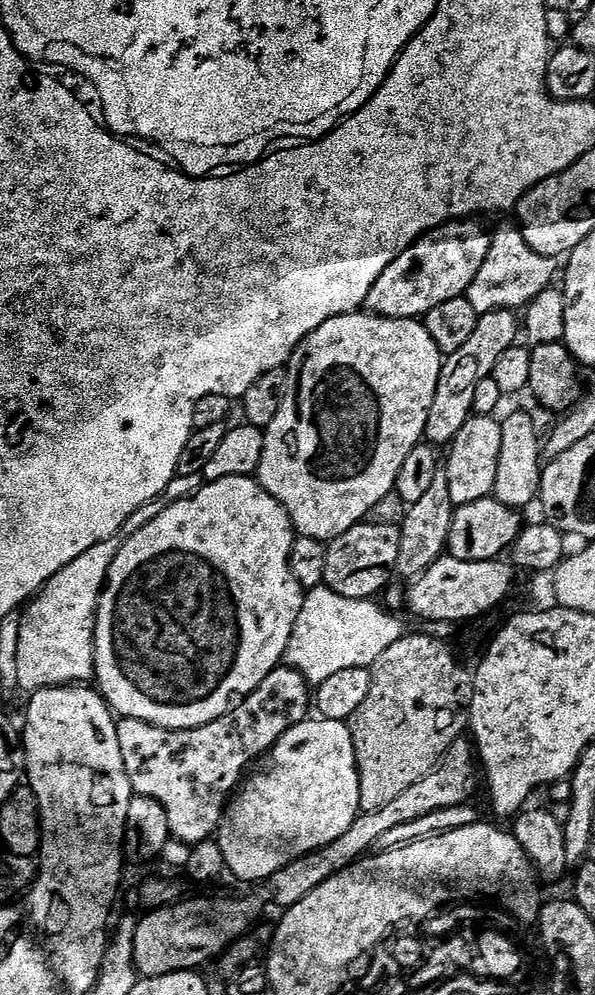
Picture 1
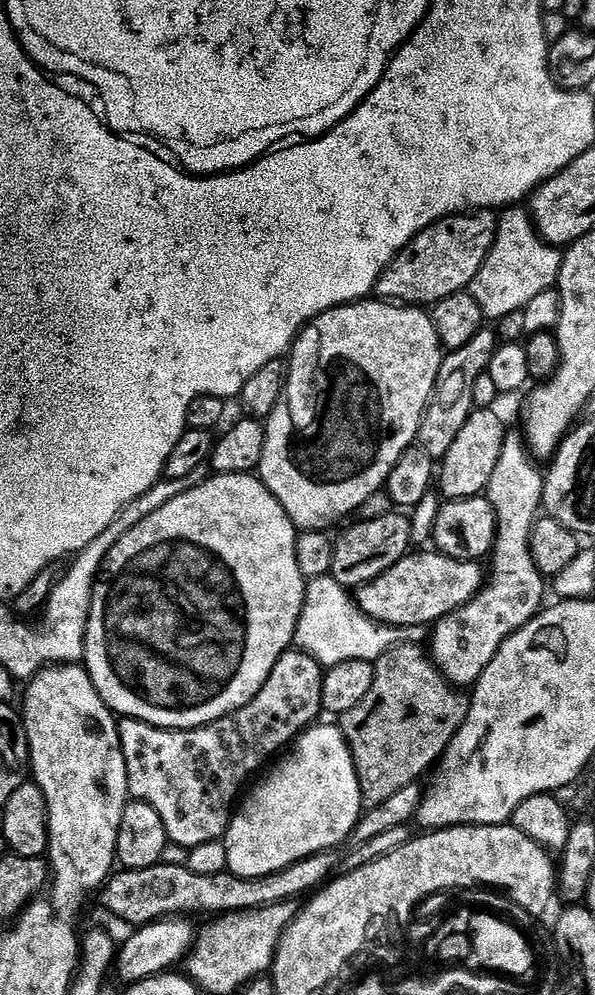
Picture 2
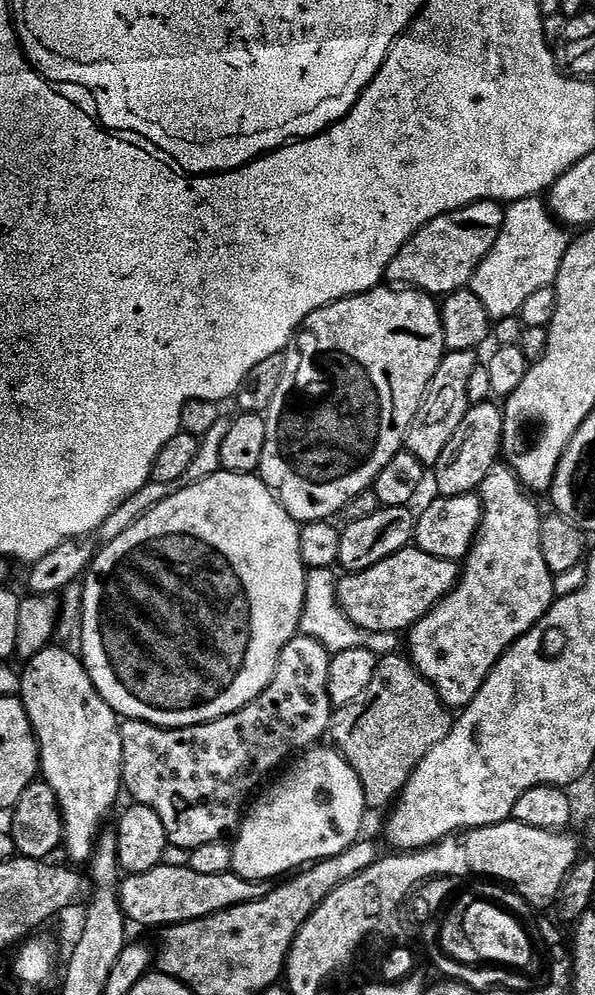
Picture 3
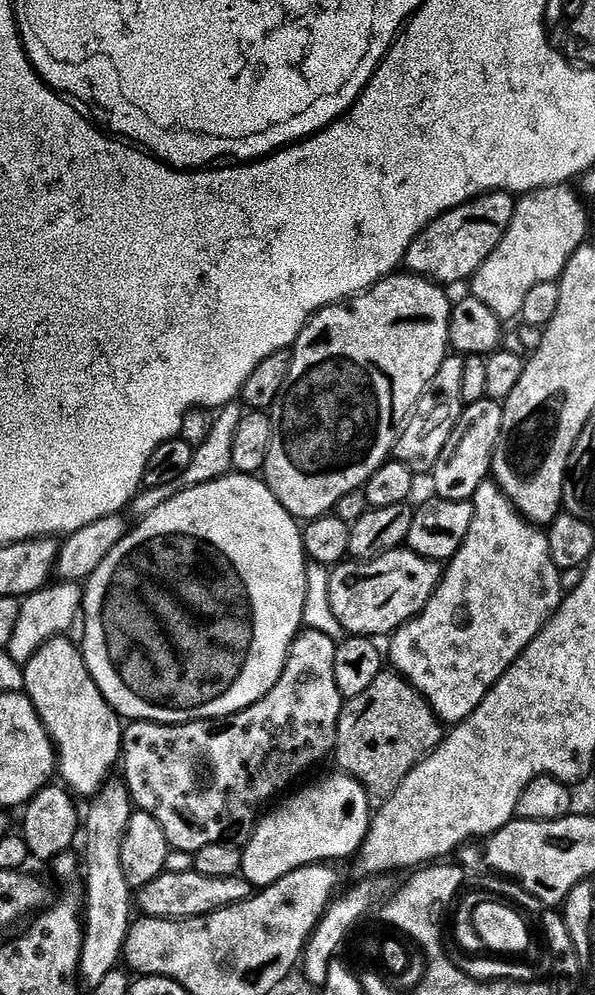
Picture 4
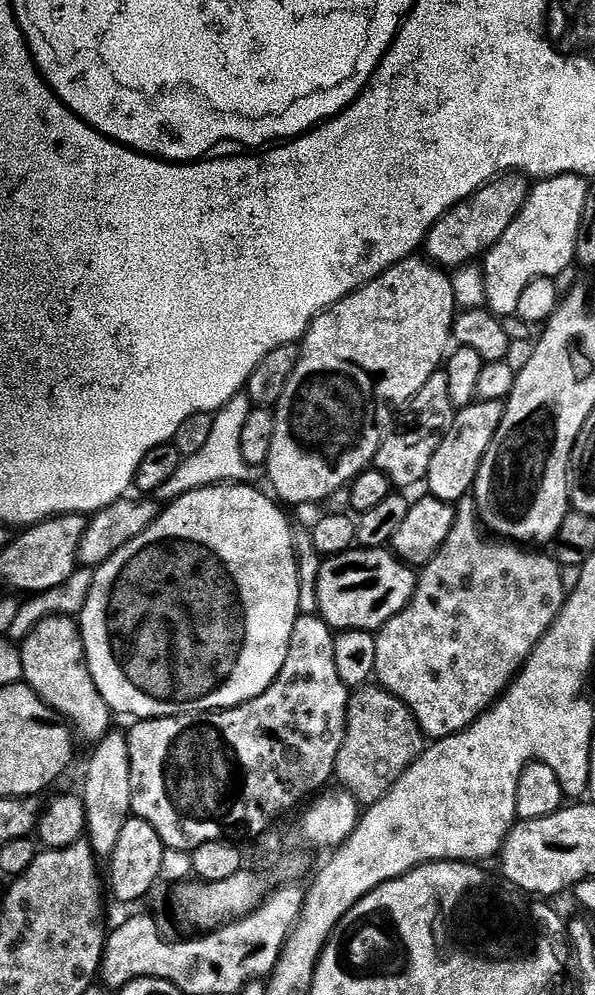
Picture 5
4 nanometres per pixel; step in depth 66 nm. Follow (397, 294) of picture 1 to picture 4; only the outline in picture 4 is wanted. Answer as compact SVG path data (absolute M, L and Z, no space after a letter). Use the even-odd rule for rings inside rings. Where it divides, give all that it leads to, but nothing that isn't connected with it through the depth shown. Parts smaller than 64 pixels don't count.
M487 192L439 216L412 240L405 252L405 267L446 286L469 281L503 238L514 216L516 201L509 192Z

